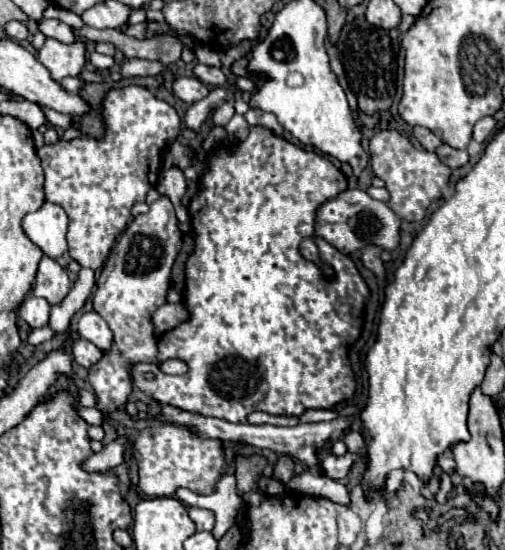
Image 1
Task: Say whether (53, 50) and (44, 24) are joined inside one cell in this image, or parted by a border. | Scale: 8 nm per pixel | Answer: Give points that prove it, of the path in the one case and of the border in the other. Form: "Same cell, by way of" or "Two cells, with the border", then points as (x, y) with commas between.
Two cells, with the border (47, 37), (55, 38), (56, 40), (59, 40), (60, 42), (65, 42), (66, 44), (75, 42), (78, 38)

